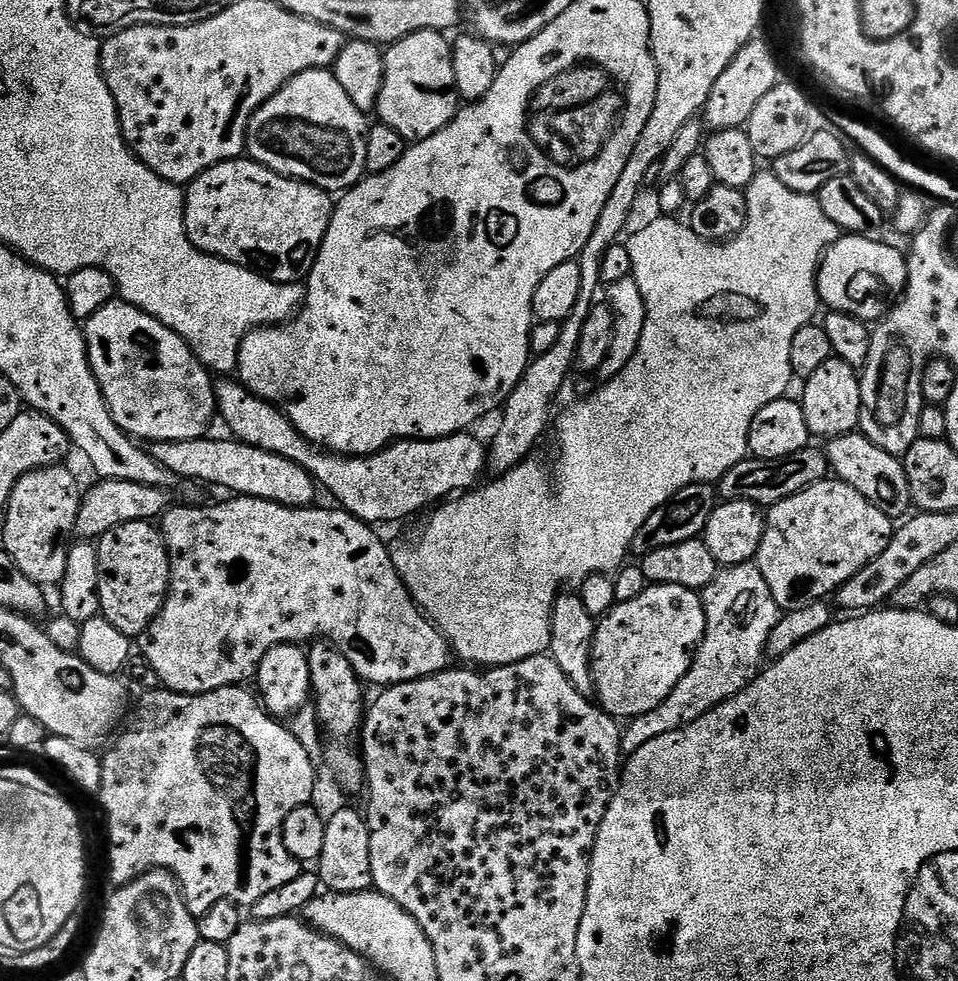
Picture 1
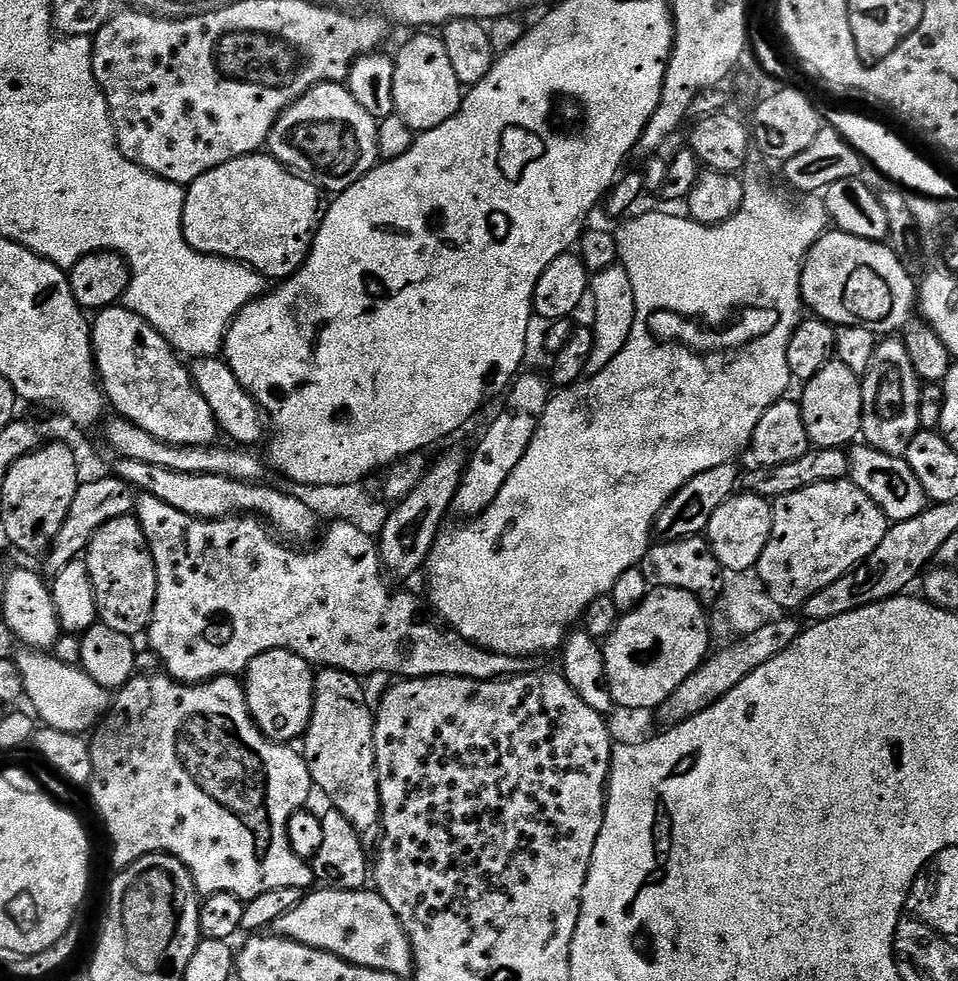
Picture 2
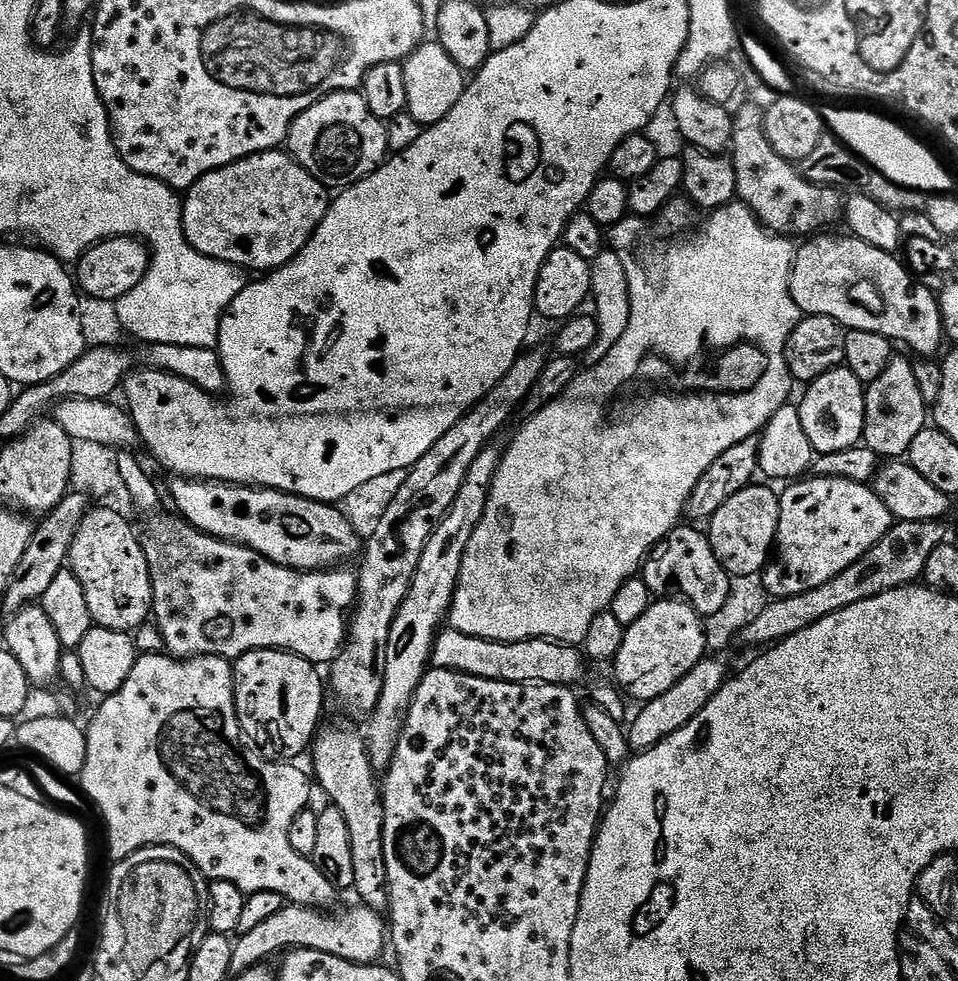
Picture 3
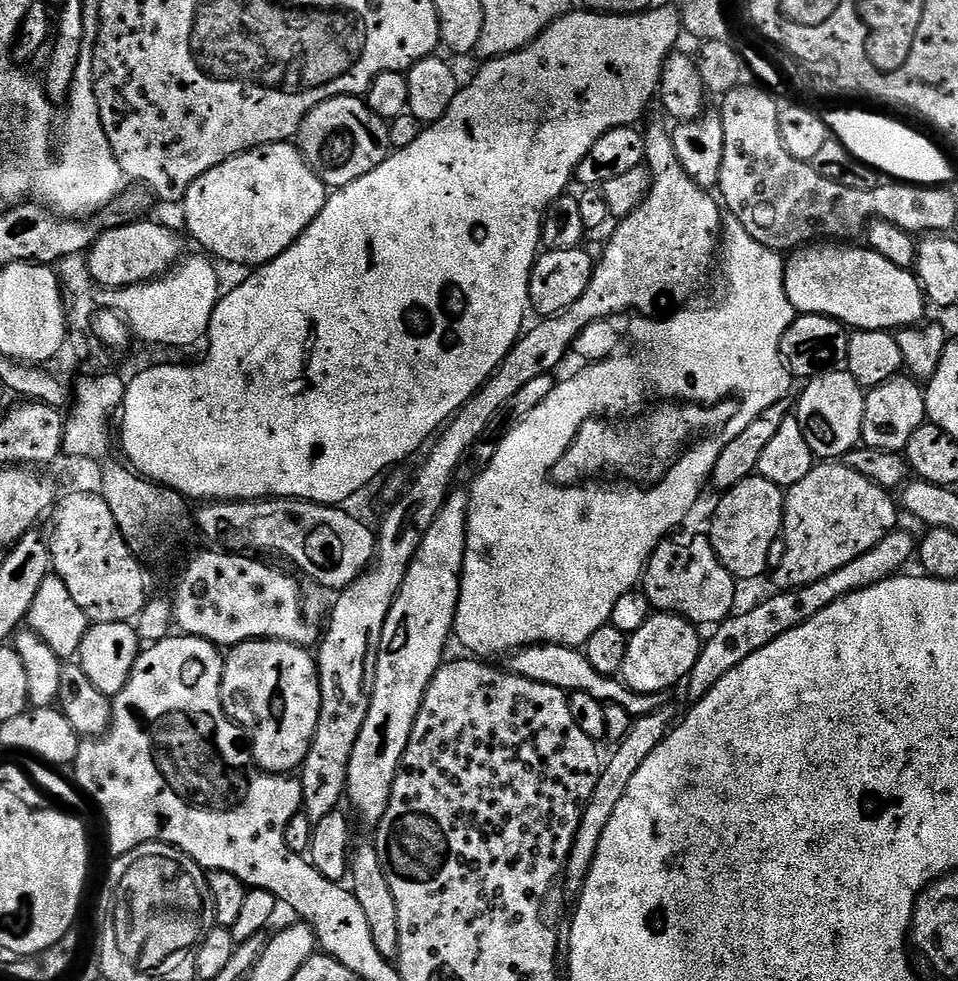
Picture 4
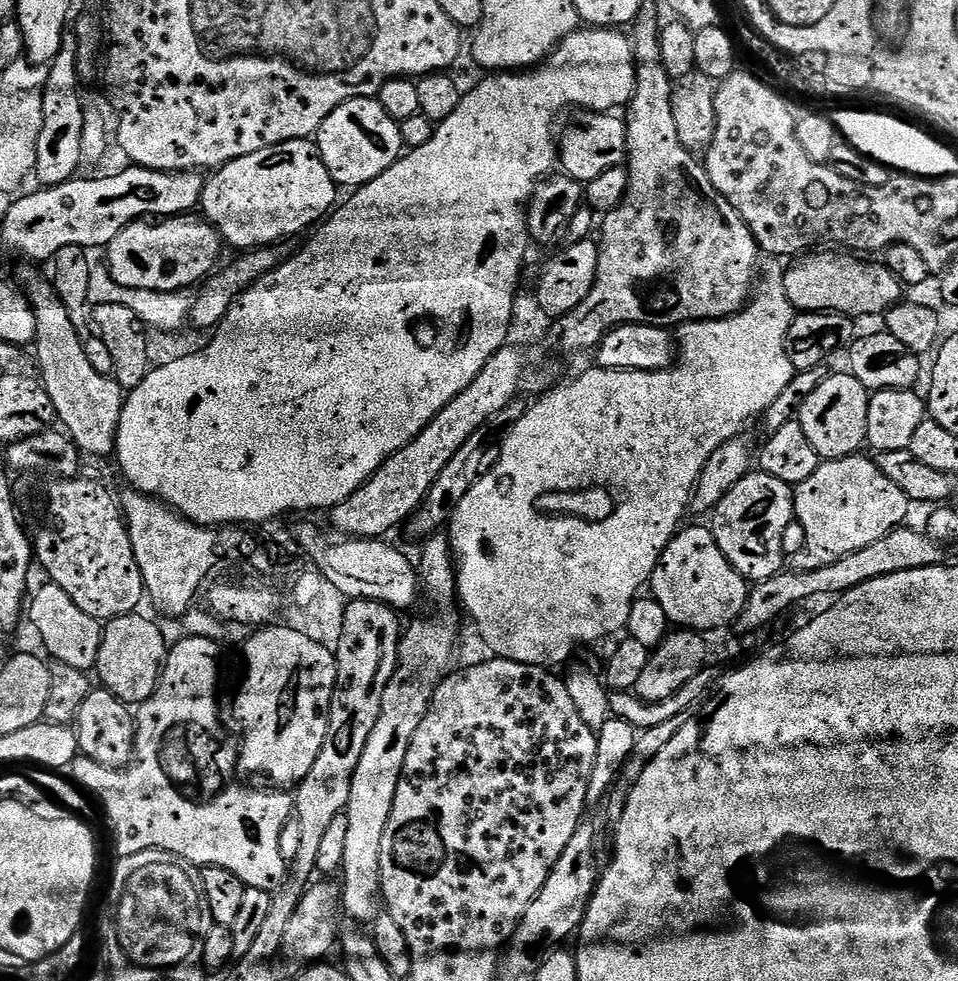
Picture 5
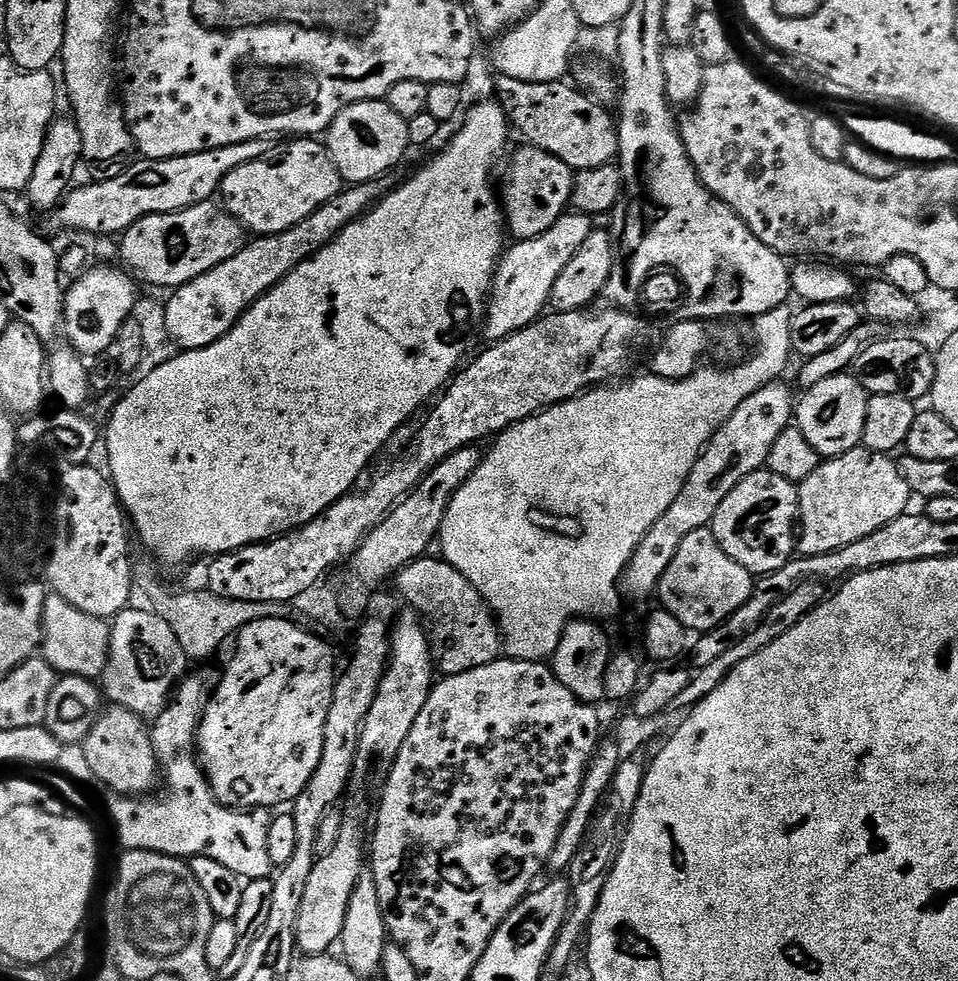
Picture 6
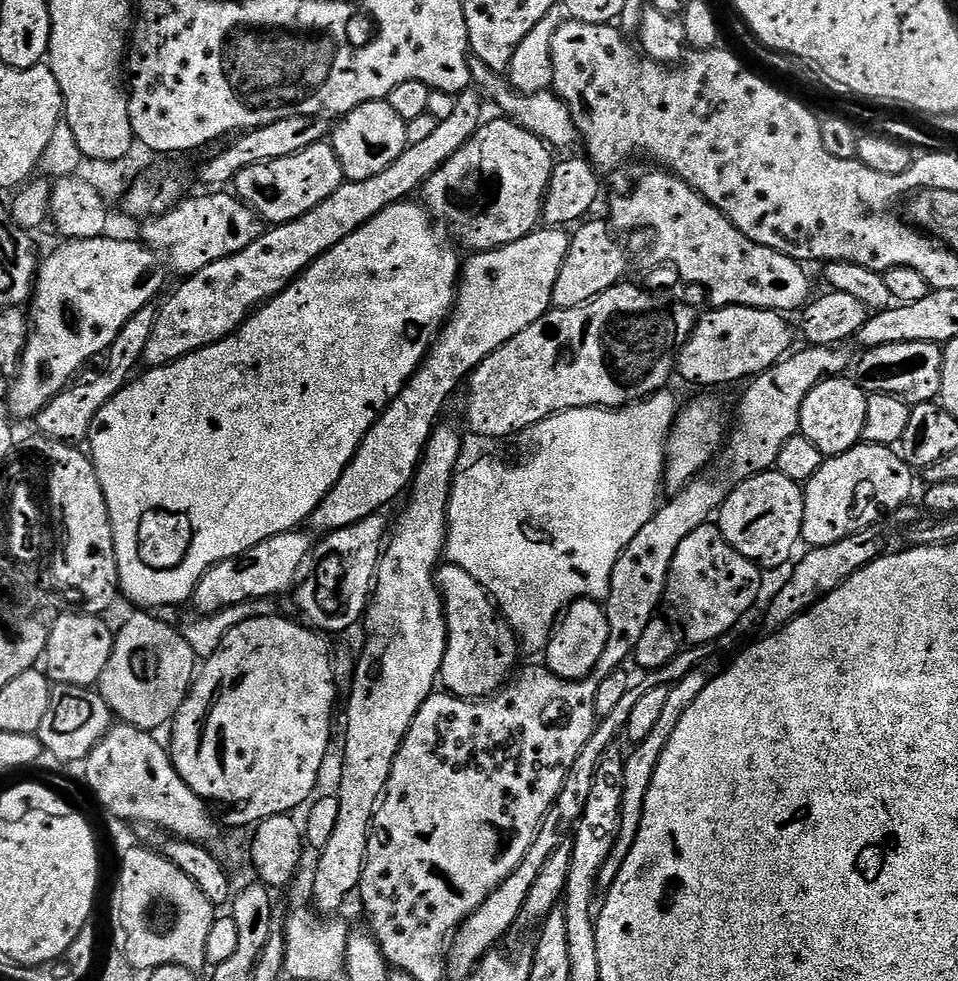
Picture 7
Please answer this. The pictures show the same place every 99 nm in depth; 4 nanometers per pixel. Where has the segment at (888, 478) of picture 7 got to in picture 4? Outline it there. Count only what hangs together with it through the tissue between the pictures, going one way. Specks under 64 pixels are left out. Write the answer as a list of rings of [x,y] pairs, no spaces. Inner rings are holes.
[[[820,462],[811,470],[810,474],[806,474],[806,478],[802,478],[802,482],[798,482],[793,488],[787,489],[784,498],[784,526],[782,529],[782,545],[784,544],[784,553],[780,556],[780,565],[771,573],[772,580],[780,590],[790,588],[801,588],[807,584],[818,582],[822,578],[826,578],[830,574],[834,574],[834,570],[838,570],[842,566],[846,566],[850,562],[854,562],[854,558],[858,558],[862,554],[866,554],[878,542],[882,542],[882,538],[886,538],[897,527],[896,524],[896,508],[898,512],[898,504],[892,501],[893,493],[887,488],[880,488],[870,480],[864,478],[862,474],[858,474],[858,470],[850,470],[842,462]]]

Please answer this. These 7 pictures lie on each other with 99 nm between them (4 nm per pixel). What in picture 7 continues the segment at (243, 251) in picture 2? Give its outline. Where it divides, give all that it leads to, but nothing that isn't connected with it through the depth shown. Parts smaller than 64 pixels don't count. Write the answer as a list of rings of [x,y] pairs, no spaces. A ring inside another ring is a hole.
[[[321,142],[306,146],[306,150],[298,150],[286,158],[274,158],[261,164],[246,166],[246,170],[236,176],[234,192],[262,220],[275,226],[302,218],[302,214],[326,202],[326,198],[330,198],[330,194],[334,194],[334,190],[338,190],[338,186],[343,183],[344,171],[338,162],[338,154],[332,149],[331,143]]]

